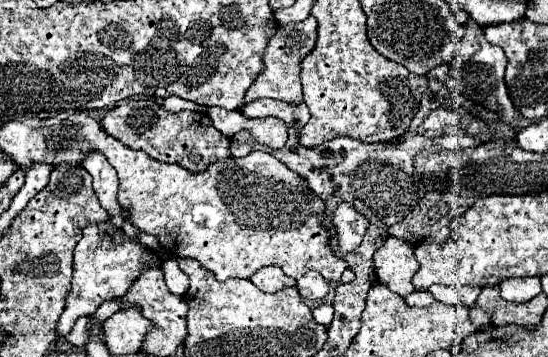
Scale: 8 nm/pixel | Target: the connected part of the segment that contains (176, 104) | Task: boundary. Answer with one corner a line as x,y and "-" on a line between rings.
168,97
168,99
164,99
162,101
162,107
164,109
172,109
172,111
182,111
182,109
196,109
196,111
200,111
202,109
200,105
190,103
186,99
180,99
180,97

